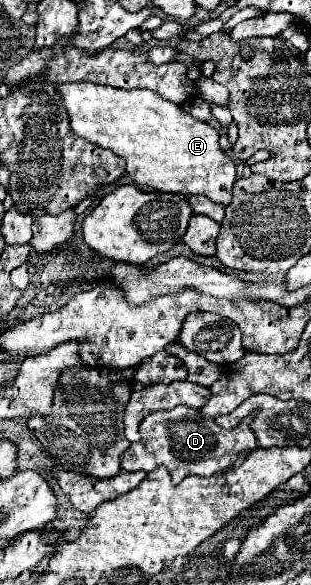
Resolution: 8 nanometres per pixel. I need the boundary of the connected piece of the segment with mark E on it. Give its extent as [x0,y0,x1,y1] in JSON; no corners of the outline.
[56,82,236,204]

